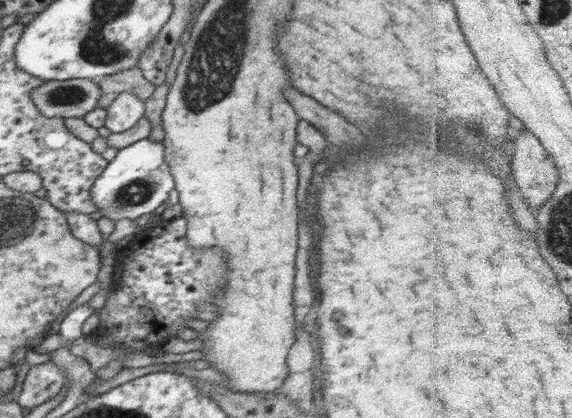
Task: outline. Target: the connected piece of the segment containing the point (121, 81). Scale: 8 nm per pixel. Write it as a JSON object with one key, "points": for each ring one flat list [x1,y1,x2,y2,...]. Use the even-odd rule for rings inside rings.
{"points":[[138,66,112,75,105,75,96,81,101,89,101,96,97,105,103,109,106,109,118,95,126,91,138,99,148,102,156,87,143,76,142,70]]}

